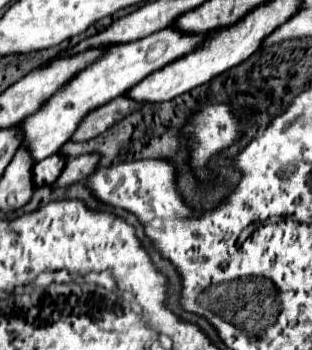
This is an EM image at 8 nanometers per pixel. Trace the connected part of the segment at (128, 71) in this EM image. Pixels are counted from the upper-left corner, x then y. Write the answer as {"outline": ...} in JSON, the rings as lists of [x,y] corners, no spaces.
{"outline":[[[164,28],[156,34],[150,34],[142,40],[134,40],[128,44],[118,44],[106,50],[102,58],[96,62],[90,62],[82,72],[78,72],[70,82],[66,82],[56,94],[52,94],[38,112],[26,116],[18,126],[22,130],[22,142],[20,148],[28,148],[30,154],[34,154],[34,162],[40,162],[60,150],[62,144],[70,140],[74,130],[78,128],[80,120],[92,112],[94,108],[126,94],[134,84],[144,80],[154,70],[160,70],[162,66],[170,64],[172,60],[188,54],[192,48],[200,46],[206,40],[208,34],[182,34],[174,28]]]}

